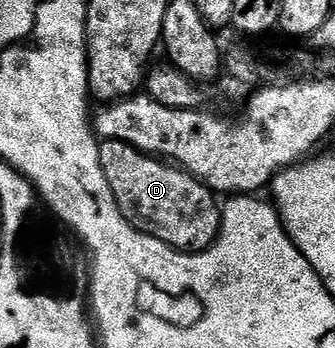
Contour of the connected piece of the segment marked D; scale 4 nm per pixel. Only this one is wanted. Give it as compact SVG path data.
M113 139L100 143L100 160L106 181L110 181L114 201L122 217L126 217L134 229L161 239L178 251L189 253L205 251L216 240L220 232L222 207L217 196L199 179L163 159Z

